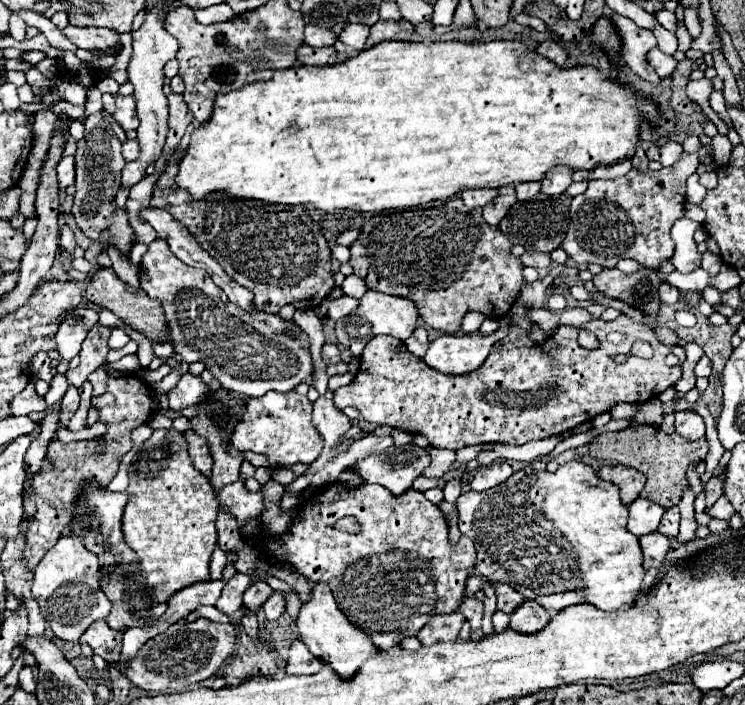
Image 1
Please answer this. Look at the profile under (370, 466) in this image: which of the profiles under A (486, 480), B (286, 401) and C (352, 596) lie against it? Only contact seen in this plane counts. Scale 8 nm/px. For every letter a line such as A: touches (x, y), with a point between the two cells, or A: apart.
A: apart
B: apart
C: touches (387, 488)

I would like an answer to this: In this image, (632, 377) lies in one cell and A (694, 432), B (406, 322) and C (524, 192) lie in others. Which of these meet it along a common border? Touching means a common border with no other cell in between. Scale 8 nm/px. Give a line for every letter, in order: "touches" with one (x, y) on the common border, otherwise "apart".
A: apart
B: touches (379, 335)
C: apart

